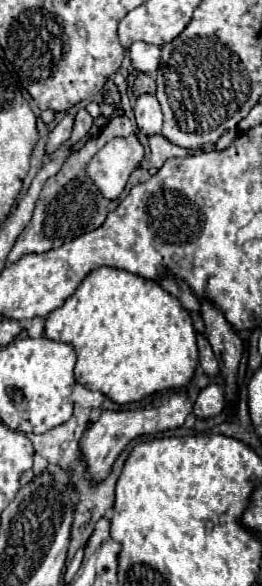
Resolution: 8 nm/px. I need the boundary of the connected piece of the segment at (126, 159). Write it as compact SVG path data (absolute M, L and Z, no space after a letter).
M137 134L109 140L87 164L87 176L107 200L117 200L133 170L141 166L145 148Z

